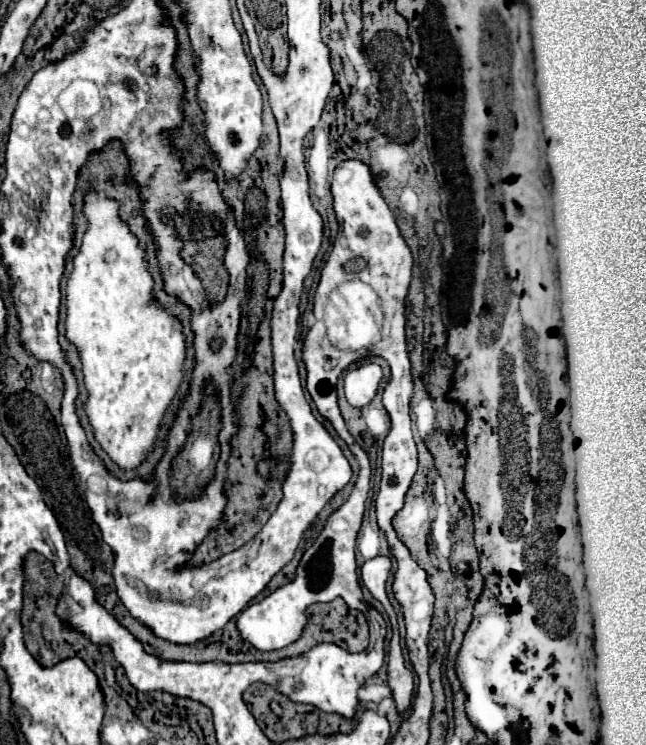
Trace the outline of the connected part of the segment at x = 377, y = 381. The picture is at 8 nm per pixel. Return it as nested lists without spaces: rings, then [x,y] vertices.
[[[365,363],[345,375],[345,397],[353,407],[365,407],[373,401],[383,381],[383,369],[377,363]]]

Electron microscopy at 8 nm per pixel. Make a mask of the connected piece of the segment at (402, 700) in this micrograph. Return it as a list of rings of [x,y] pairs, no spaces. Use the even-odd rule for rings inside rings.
[[[391,643],[389,661],[387,661],[387,683],[391,687],[397,711],[403,713],[411,705],[411,695],[413,695],[413,687],[415,687],[415,675],[405,665],[401,643]]]

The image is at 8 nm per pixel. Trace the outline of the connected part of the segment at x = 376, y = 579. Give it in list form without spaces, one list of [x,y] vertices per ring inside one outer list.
[[[375,557],[369,559],[363,567],[361,567],[361,581],[363,585],[373,593],[375,599],[379,599],[385,607],[387,613],[395,613],[389,597],[387,597],[387,579],[391,575],[391,559],[389,557]]]

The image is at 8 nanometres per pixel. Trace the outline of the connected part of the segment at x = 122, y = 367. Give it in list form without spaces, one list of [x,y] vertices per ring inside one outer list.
[[[89,193],[83,213],[89,219],[89,229],[83,237],[81,253],[73,259],[73,273],[67,283],[67,339],[73,341],[81,353],[85,387],[89,393],[85,411],[97,441],[119,467],[133,469],[151,451],[159,421],[181,383],[185,337],[181,333],[181,323],[167,317],[163,309],[151,303],[149,291],[153,279],[145,271],[147,265],[137,239],[117,217],[117,203]]]

